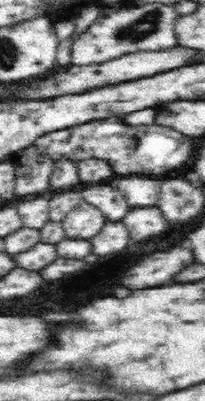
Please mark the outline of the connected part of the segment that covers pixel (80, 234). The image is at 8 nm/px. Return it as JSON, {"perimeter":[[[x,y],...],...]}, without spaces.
{"perimeter":[[[80,203],[62,220],[66,237],[70,239],[89,240],[90,237],[98,235],[102,225],[106,223],[106,218],[99,209],[92,207],[90,203]]]}

